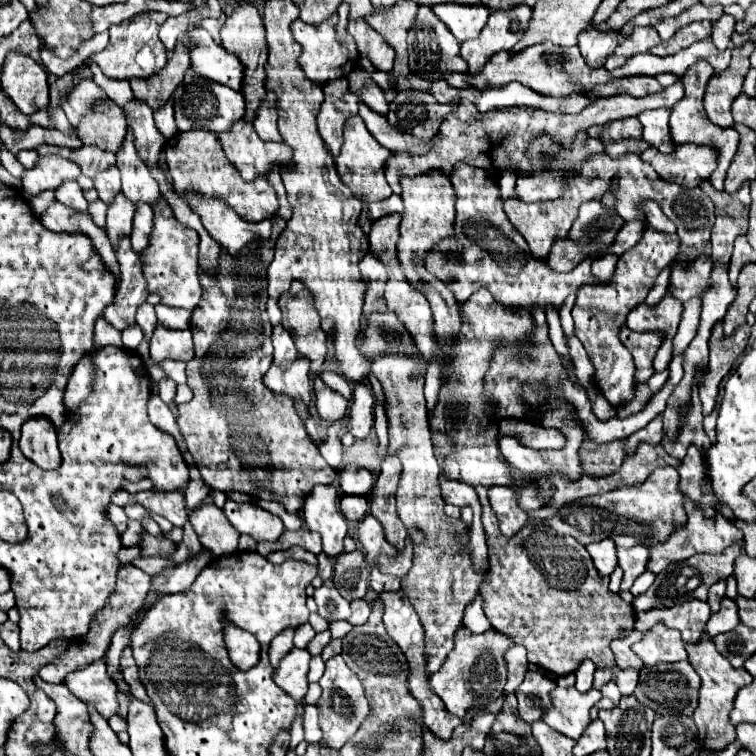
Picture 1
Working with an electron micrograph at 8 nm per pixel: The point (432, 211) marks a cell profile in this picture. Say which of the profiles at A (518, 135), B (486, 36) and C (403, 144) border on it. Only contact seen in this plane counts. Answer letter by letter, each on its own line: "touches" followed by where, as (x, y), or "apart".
A: touches (410, 176)
B: apart
C: apart

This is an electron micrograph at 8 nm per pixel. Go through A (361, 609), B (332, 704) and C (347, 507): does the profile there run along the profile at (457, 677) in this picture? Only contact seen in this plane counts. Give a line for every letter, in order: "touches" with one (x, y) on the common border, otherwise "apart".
A: apart
B: apart
C: apart

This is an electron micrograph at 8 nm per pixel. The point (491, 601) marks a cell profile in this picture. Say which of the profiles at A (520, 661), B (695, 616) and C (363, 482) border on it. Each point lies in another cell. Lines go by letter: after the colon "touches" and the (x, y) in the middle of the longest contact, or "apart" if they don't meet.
A: touches (524, 650)
B: touches (634, 621)
C: apart

